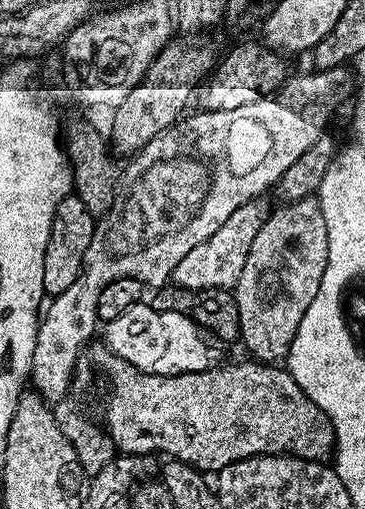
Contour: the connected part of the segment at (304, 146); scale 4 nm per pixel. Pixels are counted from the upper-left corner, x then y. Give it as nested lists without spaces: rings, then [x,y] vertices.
[[[341,67],[311,71],[301,77],[292,75],[275,95],[246,103],[246,107],[213,113],[196,111],[193,117],[185,116],[150,139],[150,143],[146,143],[146,147],[142,147],[123,166],[120,182],[115,186],[114,201],[108,213],[96,222],[94,239],[90,239],[78,279],[74,279],[74,283],[70,283],[62,295],[47,302],[36,327],[30,385],[49,406],[55,407],[67,398],[64,396],[69,396],[78,355],[93,340],[92,332],[98,329],[96,308],[102,287],[106,287],[106,283],[114,283],[114,279],[127,277],[138,279],[148,287],[163,286],[171,278],[174,267],[178,267],[179,261],[191,249],[210,239],[210,235],[214,235],[214,231],[218,231],[218,227],[222,227],[222,223],[226,223],[226,219],[230,219],[230,215],[234,215],[242,203],[264,197],[267,189],[269,192],[278,178],[294,167],[294,162],[310,151],[319,137],[325,136],[327,129],[324,128],[340,101],[340,92],[348,81],[348,71]]]

